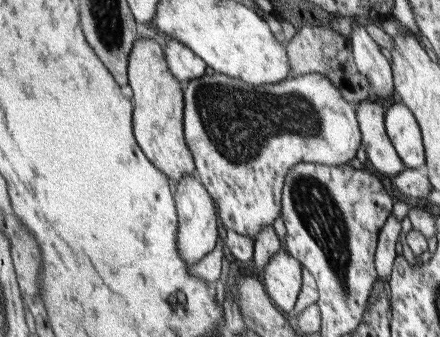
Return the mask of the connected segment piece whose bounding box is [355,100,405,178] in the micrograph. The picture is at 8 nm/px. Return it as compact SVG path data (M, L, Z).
M363 100L355 106L361 148L367 154L367 166L373 166L385 178L395 178L405 170L405 164L397 156L387 132L385 132L385 110L375 100Z

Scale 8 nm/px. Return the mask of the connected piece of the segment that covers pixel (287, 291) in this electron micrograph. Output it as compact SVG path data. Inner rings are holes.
M281 248L279 252L273 252L267 258L267 264L263 266L261 272L261 284L267 298L285 316L291 314L295 298L299 294L299 284L301 284L299 268L301 264Z

